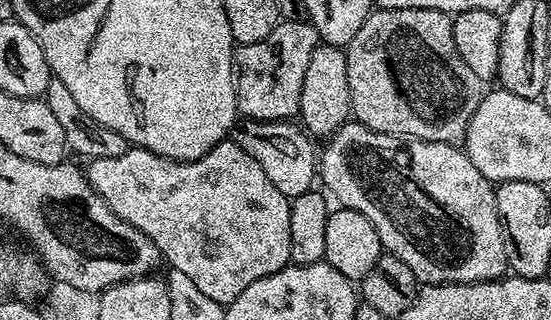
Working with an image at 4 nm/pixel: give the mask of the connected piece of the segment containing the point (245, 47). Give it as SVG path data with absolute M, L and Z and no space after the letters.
M283 19L265 41L244 43L234 52L235 105L238 114L261 122L290 120L299 114L301 85L305 81L305 68L313 49L321 45L317 29L309 21Z

